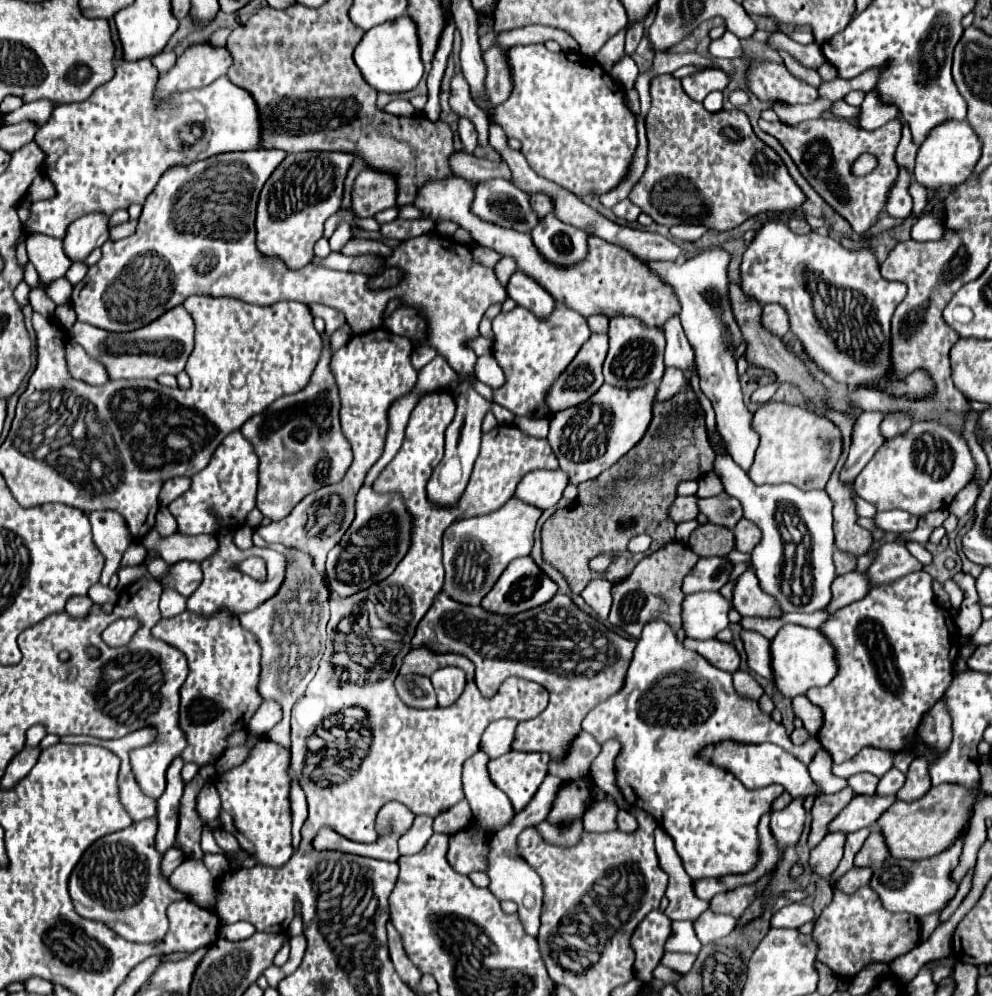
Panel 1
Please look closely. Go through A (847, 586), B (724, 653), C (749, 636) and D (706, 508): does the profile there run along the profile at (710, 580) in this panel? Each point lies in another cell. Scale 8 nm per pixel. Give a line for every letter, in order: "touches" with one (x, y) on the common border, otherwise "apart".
A: apart
B: apart
C: apart
D: apart

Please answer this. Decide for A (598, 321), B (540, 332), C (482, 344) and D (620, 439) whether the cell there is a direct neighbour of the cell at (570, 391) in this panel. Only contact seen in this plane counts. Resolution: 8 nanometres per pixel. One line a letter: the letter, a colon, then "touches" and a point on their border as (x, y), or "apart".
A: touches (598, 333)
B: touches (562, 373)
C: apart
D: touches (579, 404)

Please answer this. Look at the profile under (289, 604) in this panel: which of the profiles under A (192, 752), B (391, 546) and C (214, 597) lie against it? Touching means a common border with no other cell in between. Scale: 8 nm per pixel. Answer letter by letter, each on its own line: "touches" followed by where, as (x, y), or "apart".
A: touches (260, 656)
B: touches (326, 584)
C: touches (273, 594)

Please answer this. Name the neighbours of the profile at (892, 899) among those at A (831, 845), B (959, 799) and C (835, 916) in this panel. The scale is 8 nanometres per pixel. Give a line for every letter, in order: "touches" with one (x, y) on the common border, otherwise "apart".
A: apart
B: touches (932, 855)
C: touches (886, 909)

